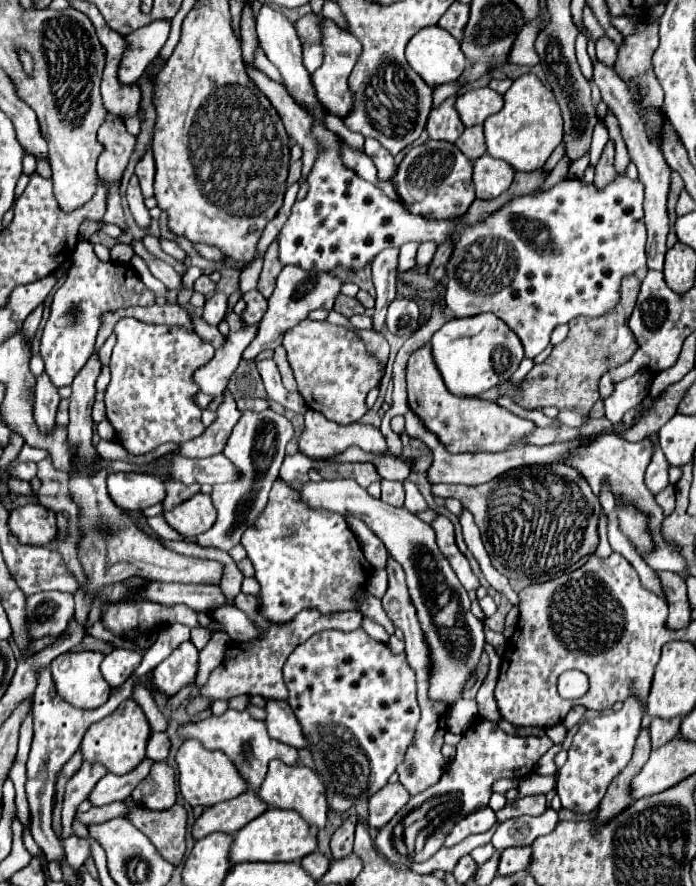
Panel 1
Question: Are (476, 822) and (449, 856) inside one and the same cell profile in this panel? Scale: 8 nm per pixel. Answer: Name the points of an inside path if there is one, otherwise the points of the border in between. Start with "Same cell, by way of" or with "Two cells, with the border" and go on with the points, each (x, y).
Two cells, with the border (444, 846), (448, 848), (454, 847), (455, 845), (462, 843), (467, 837), (470, 837), (471, 835), (486, 833), (487, 831), (494, 829)

